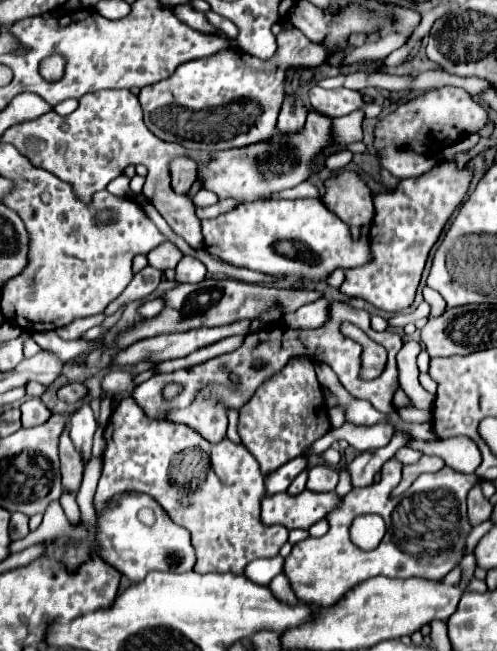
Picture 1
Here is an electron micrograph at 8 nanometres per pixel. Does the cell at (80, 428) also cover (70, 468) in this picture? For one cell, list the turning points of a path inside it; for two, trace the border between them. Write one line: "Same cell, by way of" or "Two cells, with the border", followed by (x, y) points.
Two cells, with the border (69, 434), (71, 436), (71, 439), (73, 440), (73, 443), (77, 446), (77, 449), (80, 452), (82, 452), (84, 460), (86, 462)

